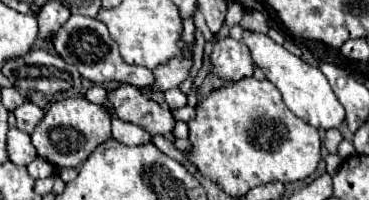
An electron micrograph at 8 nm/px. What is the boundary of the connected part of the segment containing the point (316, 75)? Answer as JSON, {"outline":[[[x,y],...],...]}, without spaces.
{"outline":[[[233,25],[231,27],[231,37],[247,45],[247,49],[251,51],[251,57],[253,57],[255,65],[261,67],[263,73],[265,73],[265,77],[281,91],[285,105],[299,119],[303,119],[305,123],[309,123],[309,125],[313,125],[313,127],[317,127],[321,131],[337,129],[341,125],[341,121],[345,119],[345,109],[339,103],[339,99],[335,97],[329,81],[325,79],[325,75],[317,67],[313,67],[313,65],[305,63],[301,57],[289,53],[283,45],[275,43],[269,35],[243,29],[241,25]]]}

